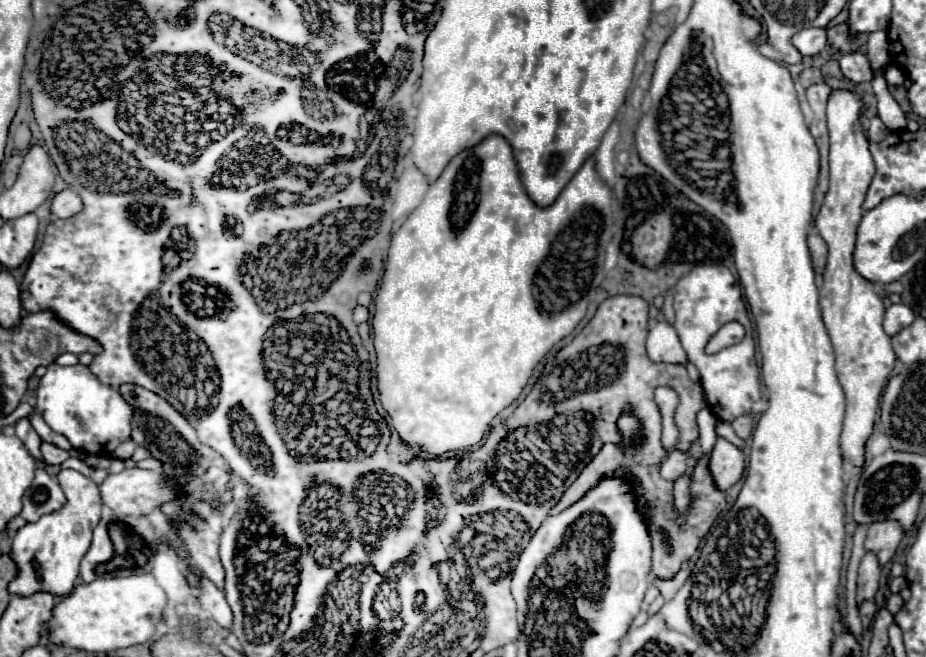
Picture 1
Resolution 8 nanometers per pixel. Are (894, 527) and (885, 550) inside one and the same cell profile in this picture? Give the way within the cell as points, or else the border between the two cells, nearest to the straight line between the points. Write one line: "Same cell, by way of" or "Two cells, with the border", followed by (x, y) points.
Same cell, by way of (891, 539)

